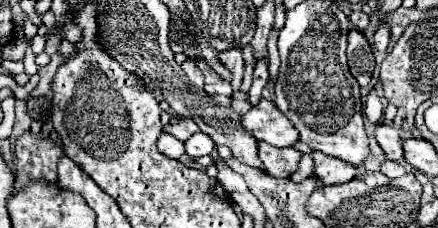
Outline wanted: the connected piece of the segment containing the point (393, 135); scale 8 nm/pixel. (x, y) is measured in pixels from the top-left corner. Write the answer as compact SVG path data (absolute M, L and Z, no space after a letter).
M378 124L376 140L382 146L382 150L386 152L388 160L400 160L404 156L402 154L402 138L400 138L400 134L398 134L398 130L394 126Z

